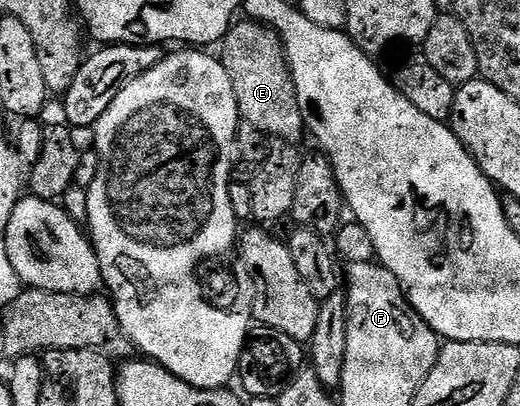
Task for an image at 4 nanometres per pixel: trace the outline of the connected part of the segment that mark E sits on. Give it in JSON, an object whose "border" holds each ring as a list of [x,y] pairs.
{"border":[[[242,18],[226,31],[220,41],[221,48],[220,59],[224,70],[228,70],[228,78],[232,78],[239,117],[252,125],[255,133],[275,136],[278,142],[298,142],[294,140],[304,136],[306,119],[300,108],[282,39],[259,20]]]}

